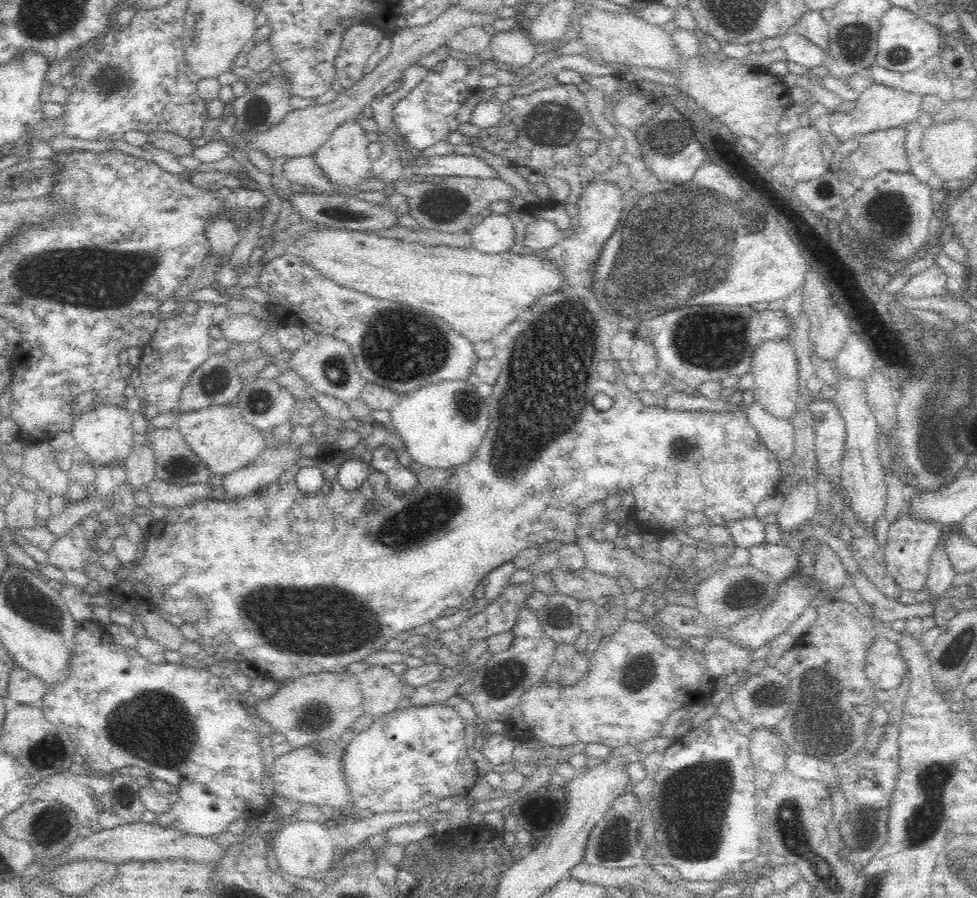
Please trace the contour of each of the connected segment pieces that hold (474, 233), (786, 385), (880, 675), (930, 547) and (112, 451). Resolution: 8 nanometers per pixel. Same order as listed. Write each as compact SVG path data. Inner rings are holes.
M493 212L469 231L471 245L484 254L508 252L515 237L513 224L508 215Z
M779 338L761 342L755 346L751 370L753 376L752 391L756 401L776 418L789 418L796 409L801 393L800 379L804 373L798 367L796 351L792 338Z
M881 634L868 650L864 672L877 689L894 694L904 678L908 677L908 665L896 643Z
M900 514L900 518L890 525L883 548L887 576L894 579L897 590L919 591L925 587L929 574L931 554L938 542L943 540L946 528L936 522L923 522L911 514Z
M104 405L94 407L88 412L78 416L72 425L72 436L74 436L74 440L78 442L80 450L82 450L83 453L86 452L86 455L84 456L88 462L90 462L96 468L102 465L107 465L108 463L117 463L118 461L126 460L134 446L134 442L132 440L134 435L135 433L132 429L131 414L128 413L126 408L118 405Z

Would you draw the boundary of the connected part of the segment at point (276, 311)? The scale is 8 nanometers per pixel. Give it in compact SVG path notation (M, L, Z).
M291 250L270 259L269 263L263 265L256 286L266 292L269 299L264 306L264 312L273 314L280 326L296 325L301 329L306 326L316 334L332 335L348 342L352 346L354 362L362 378L366 382L379 384L400 395L418 390L431 382L466 381L473 374L473 366L479 360L473 344L441 318L424 316L422 311L418 310L416 312L404 310L402 304L382 302L378 298L370 298L364 293L340 286L333 280L321 276L316 269L305 264Z

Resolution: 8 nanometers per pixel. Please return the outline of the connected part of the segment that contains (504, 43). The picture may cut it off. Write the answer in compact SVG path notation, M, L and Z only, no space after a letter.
M496 32L491 38L489 49L493 58L513 68L533 66L537 51L528 35L521 32Z

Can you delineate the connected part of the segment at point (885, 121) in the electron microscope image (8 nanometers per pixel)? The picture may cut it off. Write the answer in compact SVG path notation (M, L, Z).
M872 84L855 101L855 106L850 112L833 112L830 114L830 129L839 142L846 142L858 134L864 132L874 132L874 130L886 130L886 128L896 128L902 124L910 124L918 120L920 106L922 106L923 96L900 88L891 88L882 84Z

